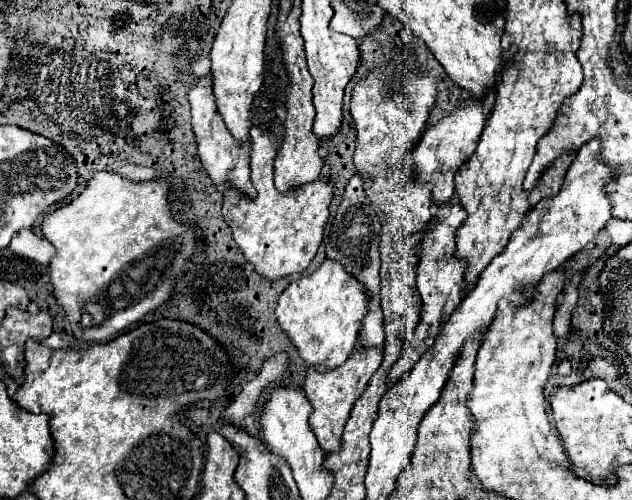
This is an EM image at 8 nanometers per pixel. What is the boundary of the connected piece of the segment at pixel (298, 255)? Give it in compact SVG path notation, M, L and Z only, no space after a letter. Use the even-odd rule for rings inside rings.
M273 123L273 131L261 131L257 125L251 131L251 183L257 189L257 197L249 199L237 193L237 189L227 189L223 199L223 219L229 225L235 243L243 251L245 259L253 269L269 279L277 281L287 275L301 273L313 261L321 241L323 227L329 217L329 203L333 201L333 185L321 177L313 185L303 185L301 189L291 189L289 193L277 193L273 185L273 157L277 155L277 145L283 139L283 125Z

